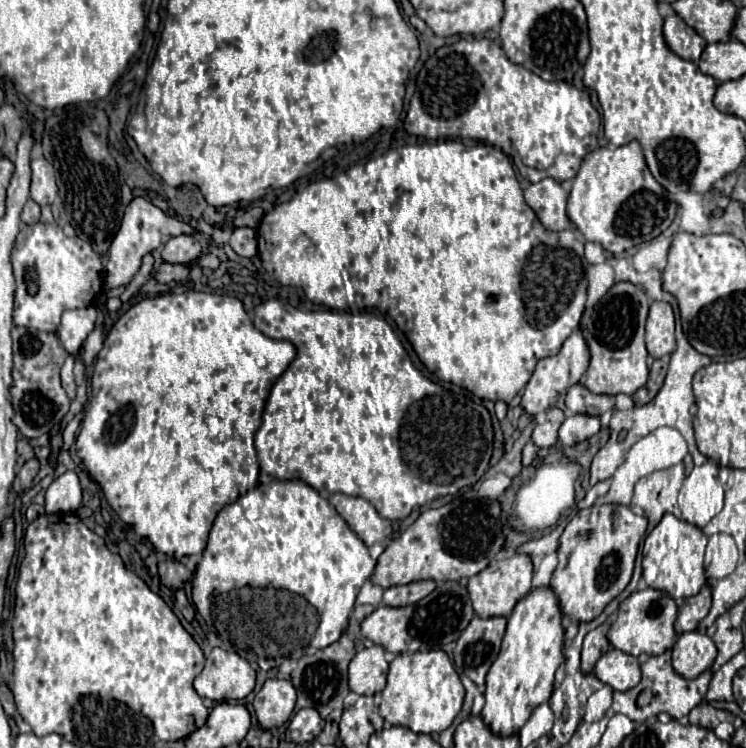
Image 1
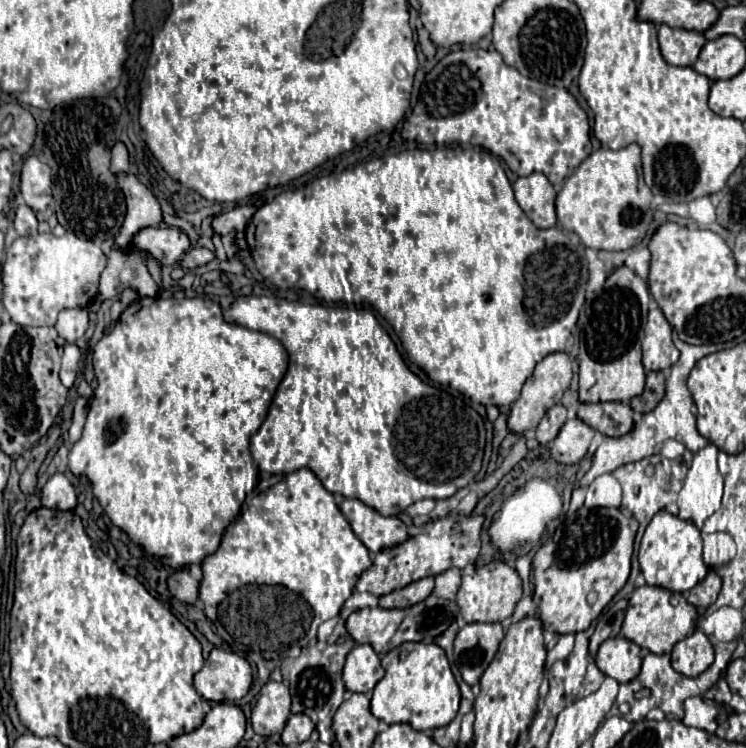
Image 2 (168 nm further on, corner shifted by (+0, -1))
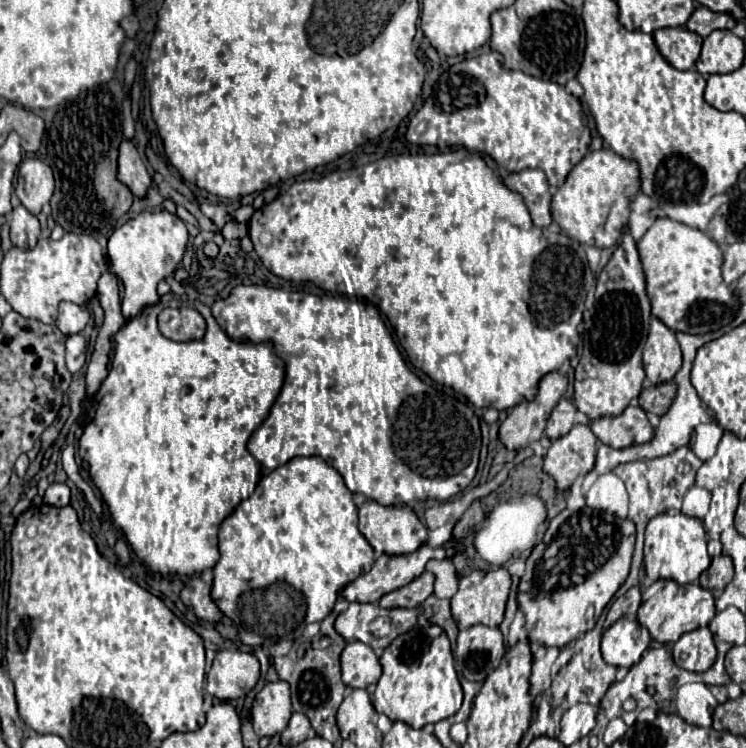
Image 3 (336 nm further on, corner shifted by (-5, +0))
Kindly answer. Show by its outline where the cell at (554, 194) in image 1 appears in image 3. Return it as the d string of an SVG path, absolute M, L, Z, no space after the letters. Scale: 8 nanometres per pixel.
M527 169L521 173L511 173L505 179L505 185L519 193L531 213L531 219L537 227L549 227L551 217L551 193L547 177L541 169Z

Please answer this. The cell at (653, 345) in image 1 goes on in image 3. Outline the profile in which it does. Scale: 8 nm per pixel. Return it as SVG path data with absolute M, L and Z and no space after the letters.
M657 317L651 321L649 337L643 349L645 375L651 383L671 381L681 369L681 347L675 333Z

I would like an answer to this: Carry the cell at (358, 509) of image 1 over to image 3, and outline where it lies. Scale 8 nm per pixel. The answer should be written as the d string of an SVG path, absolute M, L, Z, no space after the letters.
M365 501L359 507L359 531L371 543L375 553L387 553L387 555L413 553L427 541L427 527L419 521L419 517L413 513L411 507L383 507L375 501Z

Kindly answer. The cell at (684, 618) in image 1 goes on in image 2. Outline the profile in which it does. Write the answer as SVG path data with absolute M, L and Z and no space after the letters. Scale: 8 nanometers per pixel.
M710 570L710 572L706 574L706 578L700 580L700 582L688 592L688 602L694 604L696 608L704 610L704 608L708 608L712 602L716 602L718 592L720 592L720 586L722 586L722 578L720 578L714 570Z

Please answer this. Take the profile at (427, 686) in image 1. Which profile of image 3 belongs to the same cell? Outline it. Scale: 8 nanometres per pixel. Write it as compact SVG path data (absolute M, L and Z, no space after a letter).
M425 625L397 637L383 651L379 663L383 667L383 675L377 681L371 703L377 713L387 715L391 721L403 721L413 729L421 729L427 723L453 717L461 707L463 689L453 665L451 645L445 631L437 625Z

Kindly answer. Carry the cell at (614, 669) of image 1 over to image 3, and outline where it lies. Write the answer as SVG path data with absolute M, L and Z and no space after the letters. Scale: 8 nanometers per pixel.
M623 617L603 633L601 655L613 667L631 669L641 661L643 653L649 649L649 643L649 631L635 619Z

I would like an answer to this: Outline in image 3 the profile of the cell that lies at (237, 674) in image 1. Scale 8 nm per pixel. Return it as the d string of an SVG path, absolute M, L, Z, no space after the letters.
M238 649L221 650L205 679L205 689L209 695L229 701L245 697L259 681L259 661L251 652Z

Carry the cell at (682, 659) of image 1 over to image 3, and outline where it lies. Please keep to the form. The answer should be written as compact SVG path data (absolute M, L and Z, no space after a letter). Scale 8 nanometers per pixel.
M707 627L695 629L691 633L685 633L677 643L673 645L673 661L681 669L687 671L707 671L717 657L717 649L713 643L713 635Z

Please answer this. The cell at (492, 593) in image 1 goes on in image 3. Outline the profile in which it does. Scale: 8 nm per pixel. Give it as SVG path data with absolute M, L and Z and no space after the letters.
M499 567L497 571L473 571L471 575L461 577L459 589L451 599L453 619L457 621L459 629L465 629L477 623L487 627L499 627L505 615L509 593L511 593L511 575L505 567Z

